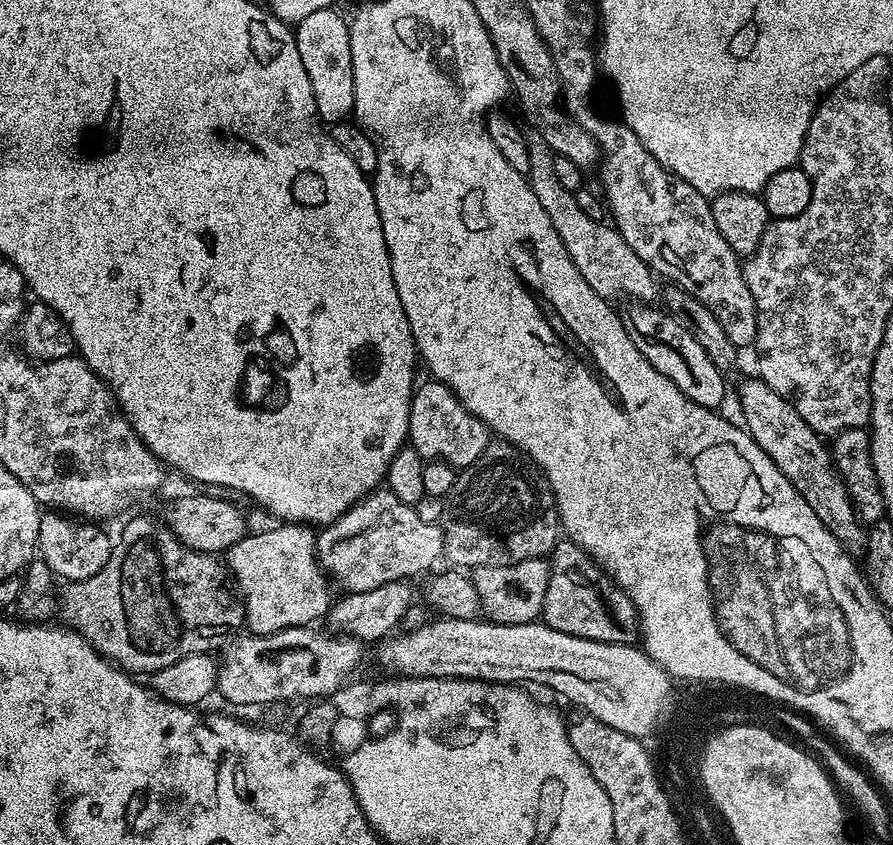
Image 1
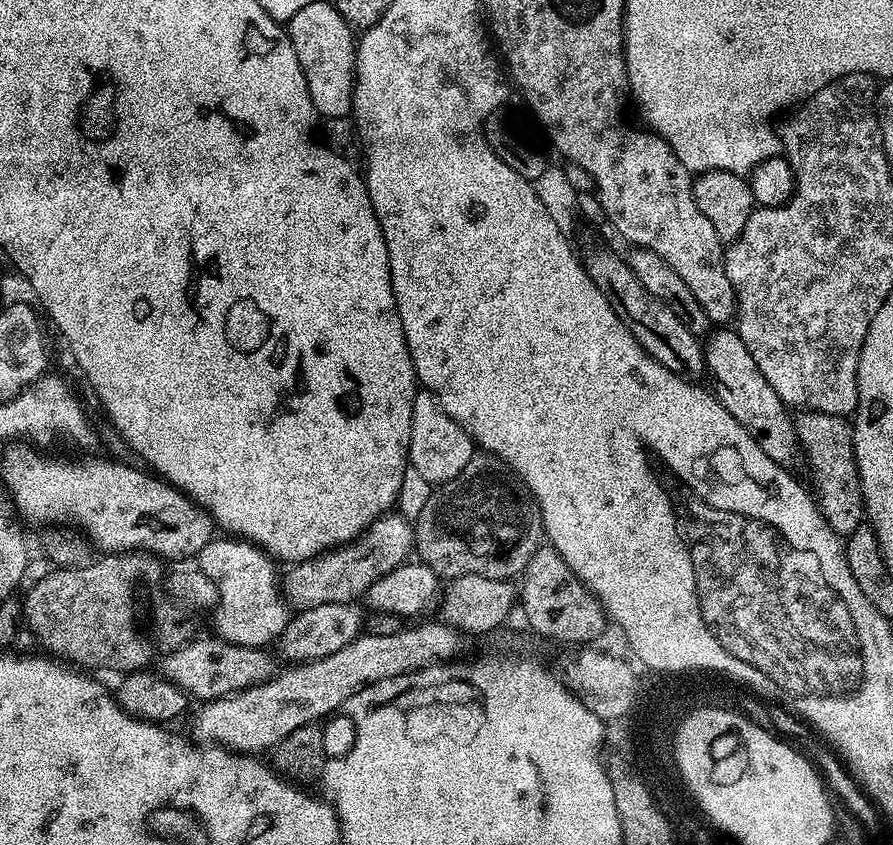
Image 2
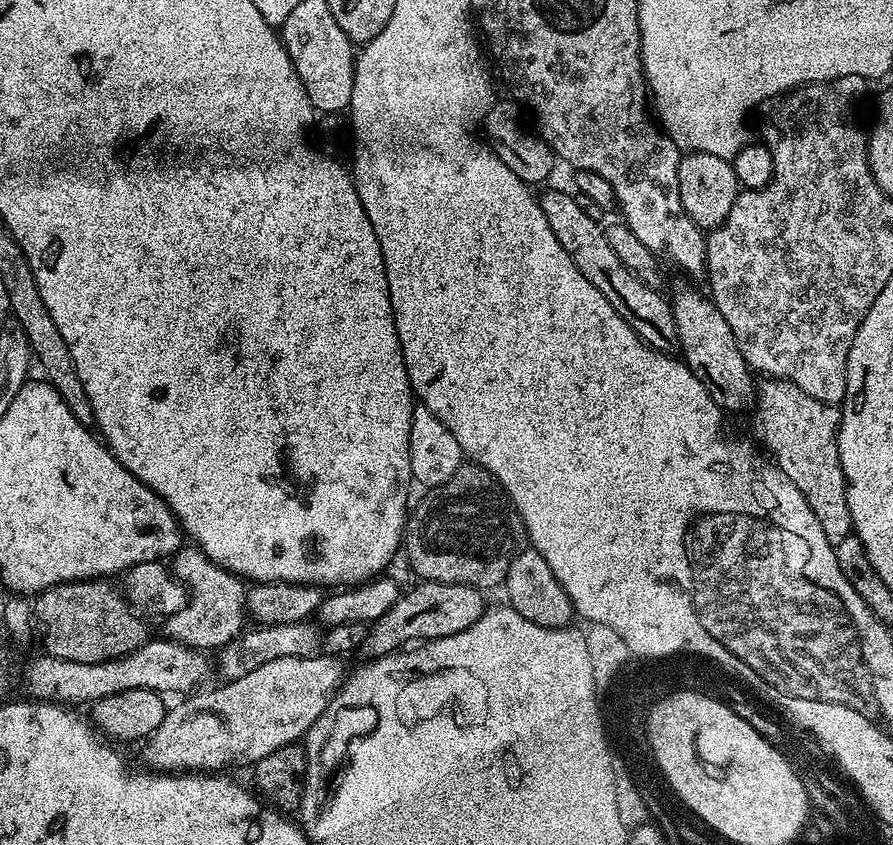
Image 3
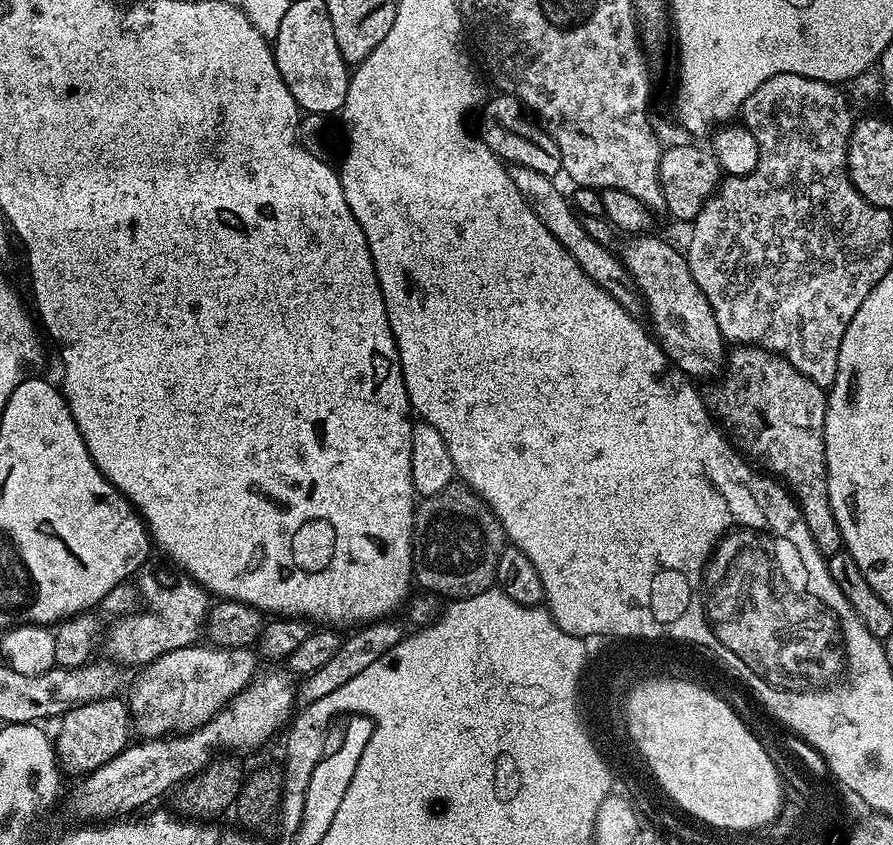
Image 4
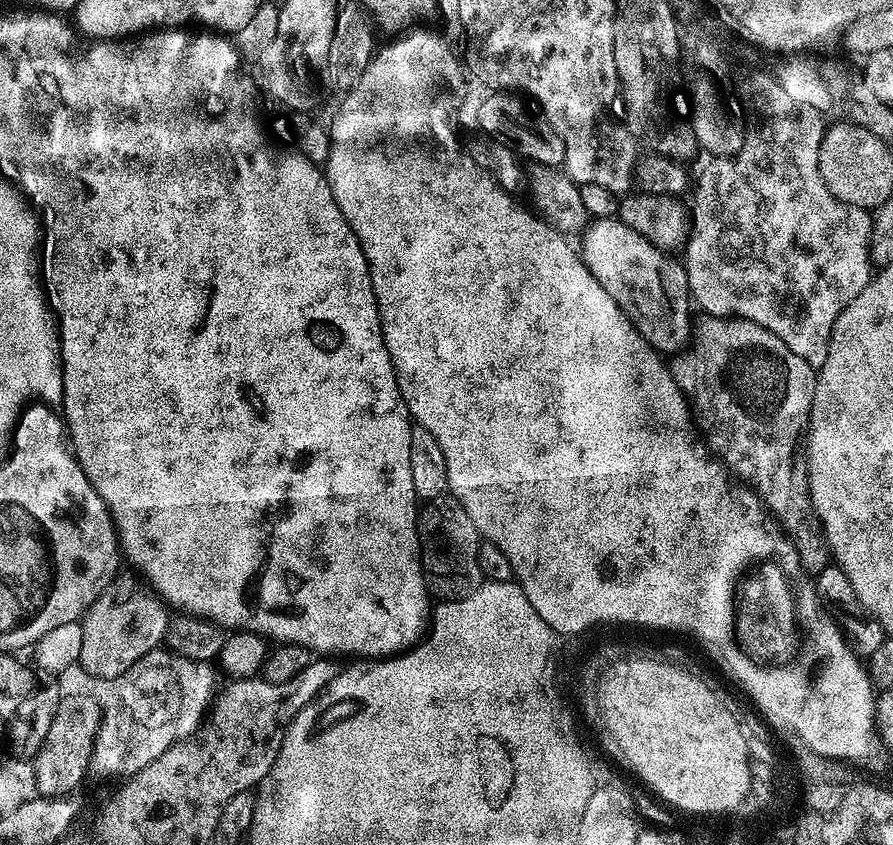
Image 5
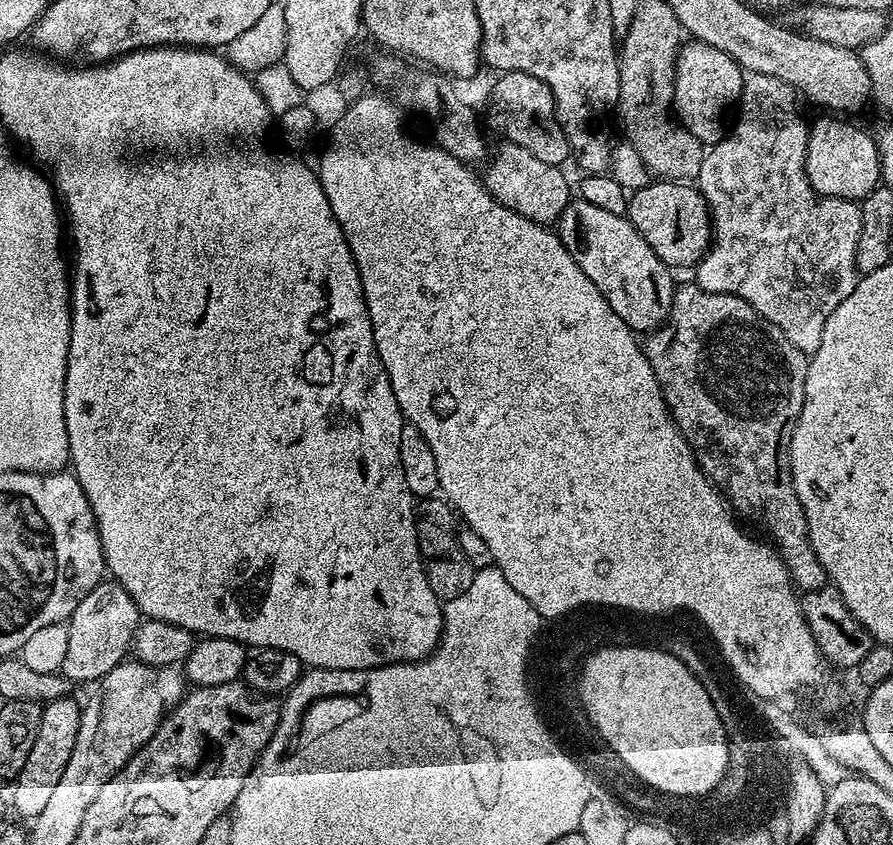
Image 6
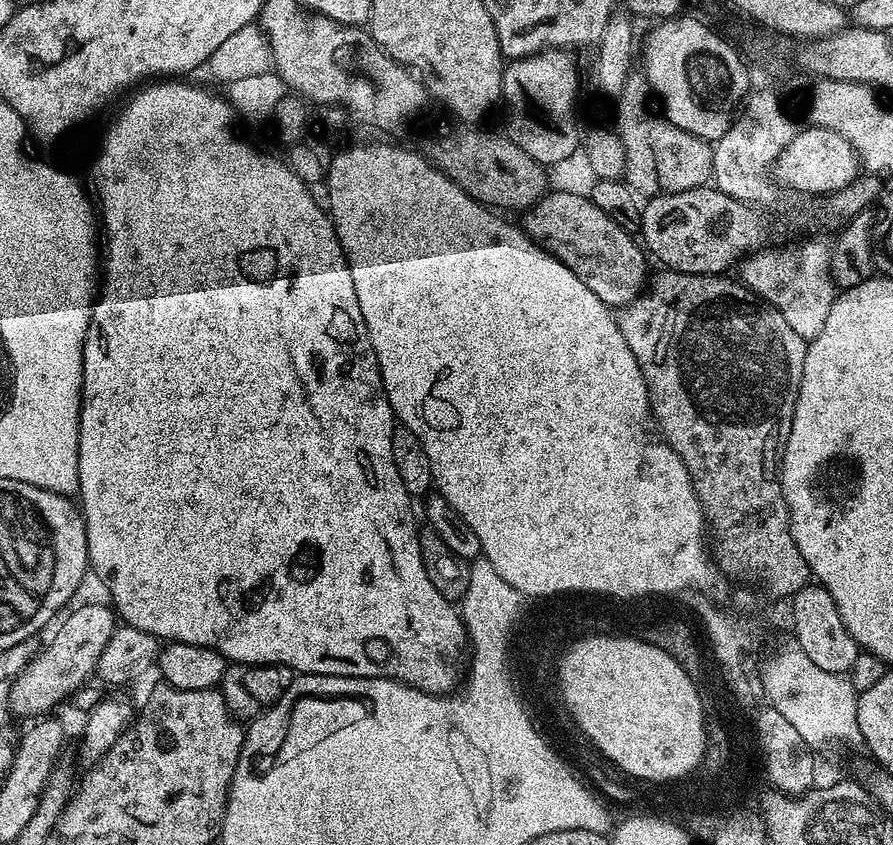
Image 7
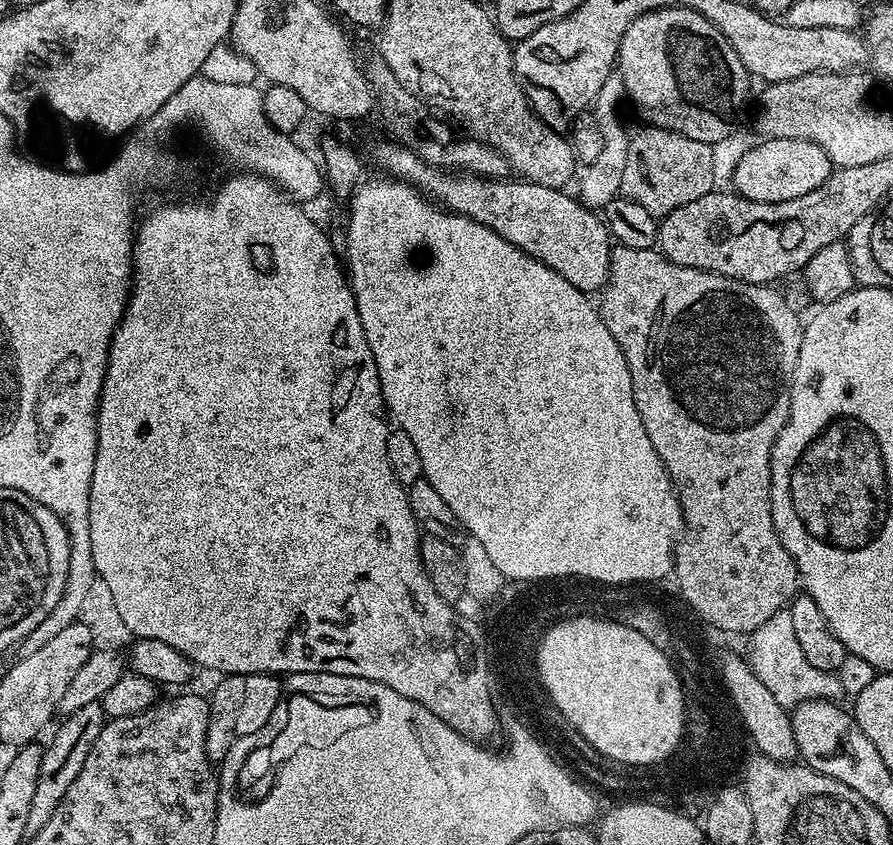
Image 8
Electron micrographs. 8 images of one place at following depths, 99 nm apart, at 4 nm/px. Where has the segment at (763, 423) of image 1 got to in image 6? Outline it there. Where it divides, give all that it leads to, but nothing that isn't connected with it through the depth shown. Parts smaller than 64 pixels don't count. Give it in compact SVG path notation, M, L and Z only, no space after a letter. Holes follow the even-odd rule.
M576 198L565 206L559 218L558 235L570 250L574 262L578 262L582 274L598 286L614 314L629 324L633 332L648 334L667 321L677 290L677 285L672 284L673 269L650 250L646 238L638 234L627 216L609 214Z

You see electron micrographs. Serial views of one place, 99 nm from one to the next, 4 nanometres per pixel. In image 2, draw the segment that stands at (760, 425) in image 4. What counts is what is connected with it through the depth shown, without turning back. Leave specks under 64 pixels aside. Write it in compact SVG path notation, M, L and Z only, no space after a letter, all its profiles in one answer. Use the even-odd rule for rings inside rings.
M807 410L801 411L794 423L803 459L808 459L808 468L812 471L811 487L814 489L816 506L824 516L824 521L840 537L847 538L866 520L864 495L860 489L860 475L854 458L851 423L842 416Z

